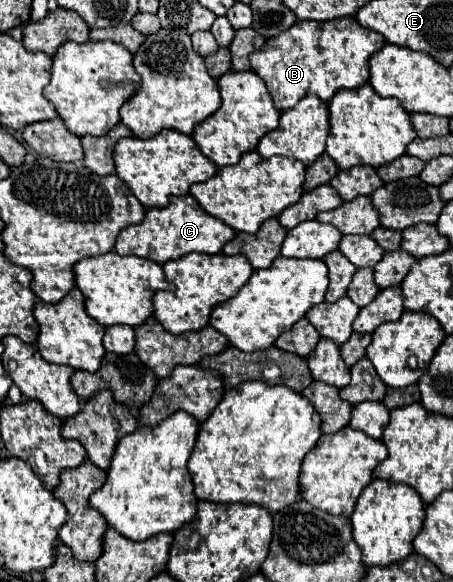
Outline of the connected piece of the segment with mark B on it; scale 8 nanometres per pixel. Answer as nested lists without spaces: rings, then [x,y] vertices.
[[[336,18],[332,22],[298,20],[292,28],[266,40],[260,50],[254,50],[250,66],[266,82],[274,106],[284,112],[306,94],[328,102],[342,88],[364,86],[370,78],[368,58],[384,44],[382,34],[362,28],[354,18]]]

